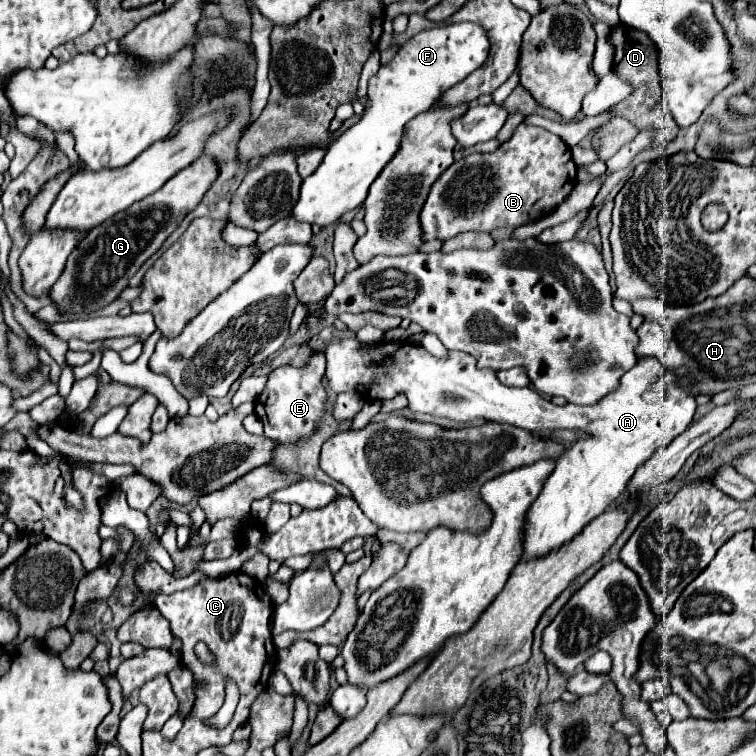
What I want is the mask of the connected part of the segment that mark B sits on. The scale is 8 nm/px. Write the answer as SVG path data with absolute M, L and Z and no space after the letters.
M521 124L495 152L455 160L433 184L421 212L425 240L449 240L461 232L517 228L553 212L577 184L571 148L553 132Z

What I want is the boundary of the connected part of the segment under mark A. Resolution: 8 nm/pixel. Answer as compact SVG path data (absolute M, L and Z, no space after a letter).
M343 336L339 340L333 340L325 350L327 356L327 372L325 378L329 382L329 388L337 392L347 392L355 390L367 400L387 400L393 398L399 392L405 392L409 400L409 408L415 412L427 412L433 416L447 416L451 420L461 420L469 422L475 418L483 420L493 420L493 422L503 422L503 424L513 424L523 430L563 430L563 428L581 428L585 430L591 440L581 440L575 446L565 452L563 462L555 464L553 474L543 484L541 494L537 500L529 506L525 514L525 526L523 526L523 554L519 562L549 556L549 552L555 552L561 548L561 544L573 540L593 518L597 518L605 508L609 508L611 502L615 502L621 492L625 490L625 484L631 480L635 470L647 462L653 452L661 446L669 446L693 420L695 414L695 396L689 394L687 388L681 388L677 382L677 370L669 372L663 366L659 366L657 360L647 358L639 360L635 368L623 374L621 386L617 392L605 396L601 402L591 404L591 406L577 406L577 404L565 404L565 406L555 406L553 402L545 400L539 392L533 388L509 388L501 384L495 376L493 370L477 368L475 358L465 354L465 352L451 352L447 358L437 360L431 354L427 354L419 344L409 344L409 342L383 342L373 346L369 352L361 352L361 342L355 336Z

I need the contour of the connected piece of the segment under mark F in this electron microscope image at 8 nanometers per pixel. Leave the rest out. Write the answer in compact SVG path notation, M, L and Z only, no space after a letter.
M471 22L423 30L407 40L397 50L395 58L387 66L381 66L369 80L367 96L371 98L371 104L361 120L327 148L319 168L303 180L291 218L325 228L337 224L343 214L361 206L371 182L397 152L403 126L419 112L429 110L447 88L475 72L487 60L487 54L489 40L483 28L477 28L477 24Z

